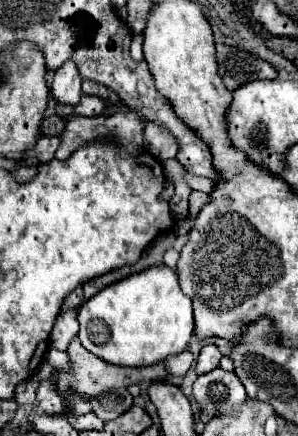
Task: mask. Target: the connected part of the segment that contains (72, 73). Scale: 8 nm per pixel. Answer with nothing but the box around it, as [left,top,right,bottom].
[52,62,82,104]

